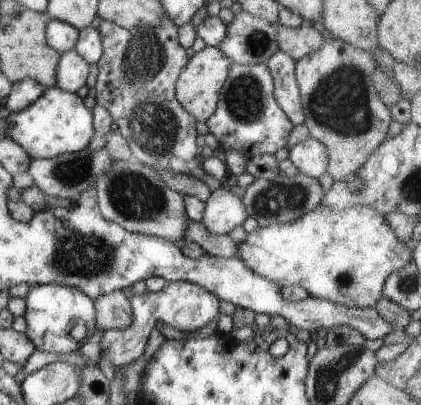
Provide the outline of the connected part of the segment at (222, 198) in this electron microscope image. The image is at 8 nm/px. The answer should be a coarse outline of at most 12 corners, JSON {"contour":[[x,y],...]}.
{"contour":[[223,187],[205,200],[201,224],[229,234],[249,214],[241,198]]}

